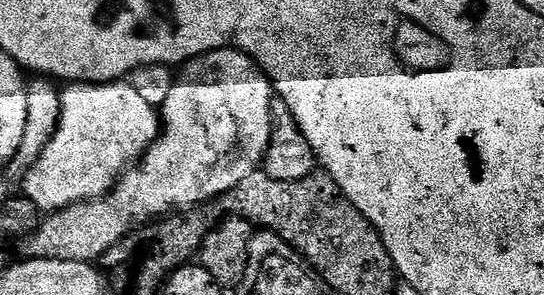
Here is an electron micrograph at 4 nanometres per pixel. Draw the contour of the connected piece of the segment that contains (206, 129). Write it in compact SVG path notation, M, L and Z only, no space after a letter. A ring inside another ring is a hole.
M225 45L222 50L218 51L218 57L214 59L220 65L220 71L226 71L226 81L228 81L228 103L232 103L232 107L228 109L228 115L222 117L230 117L230 123L212 123L212 121L204 121L202 127L194 127L194 129L184 129L184 139L172 139L172 133L166 133L161 130L160 135L151 145L148 146L147 151L144 152L142 158L131 169L125 170L124 174L116 181L116 186L104 196L103 199L89 199L87 203L75 203L69 207L63 207L61 211L51 212L41 222L40 228L37 229L32 235L25 235L19 240L21 260L26 259L61 259L62 261L78 261L79 263L92 263L96 261L99 255L104 255L108 250L119 248L124 240L129 238L137 229L143 228L145 225L151 224L157 217L164 217L169 214L173 209L192 209L197 205L207 204L209 201L215 200L217 197L226 194L230 189L234 189L234 185L238 185L238 181L242 181L242 177L250 177L250 173L254 173L263 164L264 154L268 148L268 142L272 136L272 100L274 98L273 84L269 83L267 75L257 67L256 62L242 51L233 49L231 46Z

